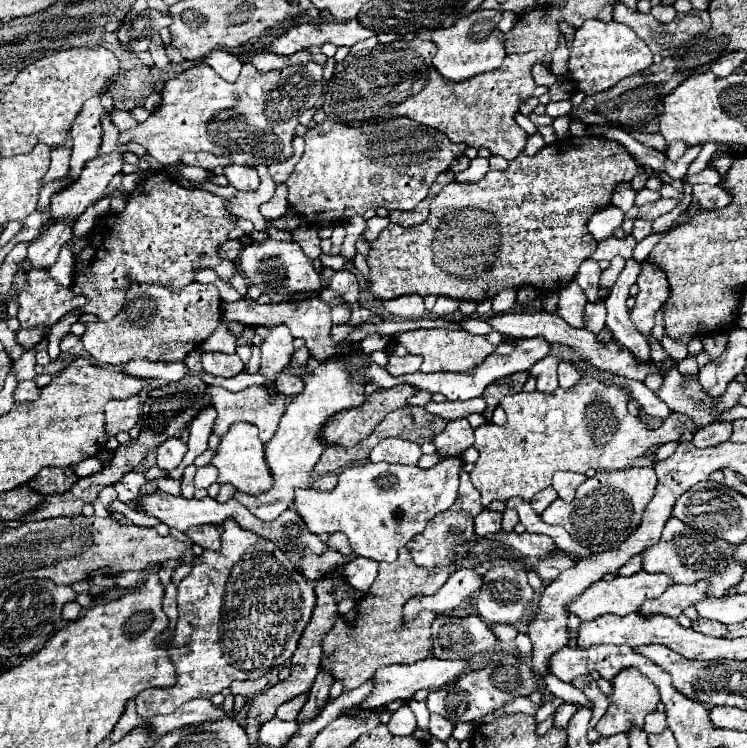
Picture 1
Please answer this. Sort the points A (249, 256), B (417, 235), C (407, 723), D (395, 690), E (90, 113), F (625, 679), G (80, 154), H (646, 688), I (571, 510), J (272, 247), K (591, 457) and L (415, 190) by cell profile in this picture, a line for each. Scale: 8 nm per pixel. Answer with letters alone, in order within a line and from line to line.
A J
B
C
D
E G
F H
I
K
L

